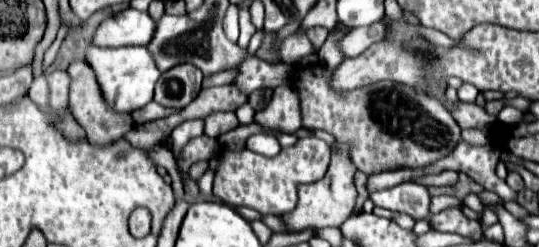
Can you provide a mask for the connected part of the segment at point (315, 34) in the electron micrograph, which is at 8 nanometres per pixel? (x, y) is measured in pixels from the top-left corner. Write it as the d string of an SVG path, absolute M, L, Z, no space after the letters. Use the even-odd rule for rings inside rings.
M314 26L306 34L308 34L310 42L314 44L314 48L320 48L324 44L324 40L326 40L326 28L322 28L322 26Z

